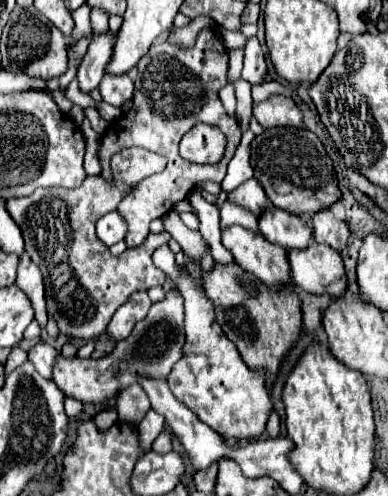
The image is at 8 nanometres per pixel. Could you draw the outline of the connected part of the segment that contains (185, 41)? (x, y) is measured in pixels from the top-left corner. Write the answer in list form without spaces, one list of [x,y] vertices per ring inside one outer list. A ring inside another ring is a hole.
[[[197,16],[197,18],[193,18],[187,26],[183,26],[183,28],[173,26],[173,28],[169,30],[167,42],[177,44],[177,46],[183,46],[183,48],[191,48],[191,46],[195,44],[195,38],[199,36],[199,30],[203,30],[203,28],[213,28],[213,26],[215,26],[215,22],[213,22],[211,18],[207,18],[207,16]]]

